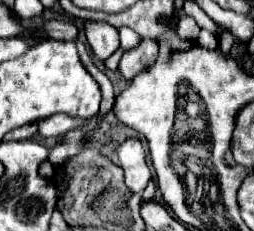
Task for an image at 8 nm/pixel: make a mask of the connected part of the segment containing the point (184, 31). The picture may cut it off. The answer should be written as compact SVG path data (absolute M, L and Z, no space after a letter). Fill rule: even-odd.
M182 16L180 18L180 24L178 24L178 32L180 36L186 36L188 40L196 40L198 38L198 32L200 32L200 26L196 24L196 20L192 16Z

